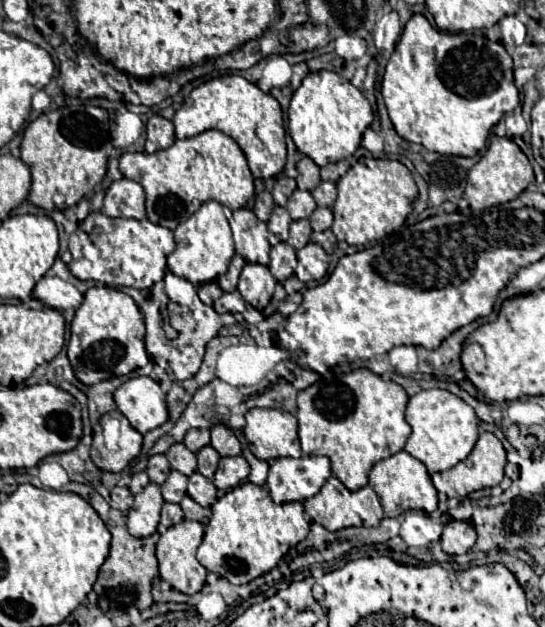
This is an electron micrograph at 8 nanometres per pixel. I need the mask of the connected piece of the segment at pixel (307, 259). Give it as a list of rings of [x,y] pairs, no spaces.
[[[310,242],[304,248],[300,248],[296,252],[296,256],[298,256],[298,262],[312,274],[312,278],[320,280],[326,274],[326,270],[328,270],[328,254],[324,252],[324,248],[320,244]]]

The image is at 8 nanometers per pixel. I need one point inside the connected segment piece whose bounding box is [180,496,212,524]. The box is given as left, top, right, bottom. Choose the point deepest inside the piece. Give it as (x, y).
(192, 511)

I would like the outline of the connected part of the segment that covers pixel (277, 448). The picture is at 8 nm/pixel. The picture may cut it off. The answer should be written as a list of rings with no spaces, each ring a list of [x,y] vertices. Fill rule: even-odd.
[[[252,408],[250,412],[246,412],[244,436],[250,442],[250,452],[260,460],[302,456],[298,422],[286,410]]]

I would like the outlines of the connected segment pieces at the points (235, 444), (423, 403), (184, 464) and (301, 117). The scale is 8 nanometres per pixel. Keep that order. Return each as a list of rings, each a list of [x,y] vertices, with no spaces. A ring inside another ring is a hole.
[[[216,424],[210,428],[210,432],[212,432],[210,444],[220,456],[238,456],[240,454],[240,442],[228,426]]]
[[[432,388],[414,394],[406,406],[406,422],[412,426],[412,434],[408,436],[404,450],[418,458],[430,474],[448,470],[462,462],[478,440],[476,412],[462,398],[450,394],[448,390]]]
[[[182,442],[170,446],[168,452],[166,452],[166,458],[168,458],[168,462],[172,464],[174,470],[178,470],[186,476],[196,472],[196,454],[190,452]]]
[[[330,70],[310,72],[294,92],[288,106],[288,130],[296,148],[318,166],[344,160],[360,146],[364,130],[372,124],[372,106],[348,80]]]

